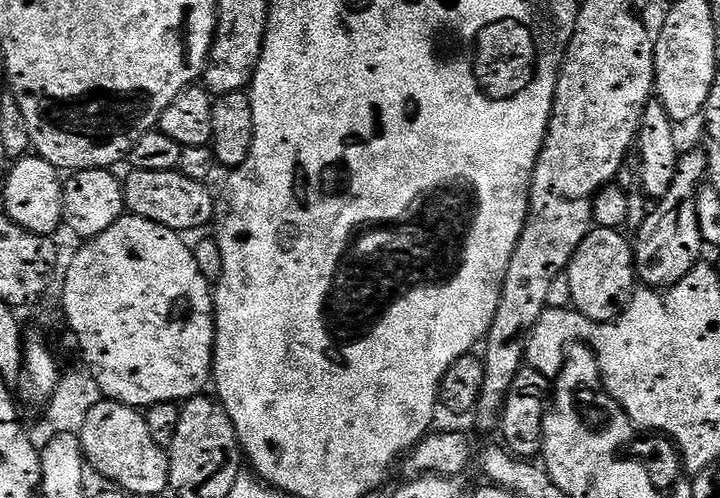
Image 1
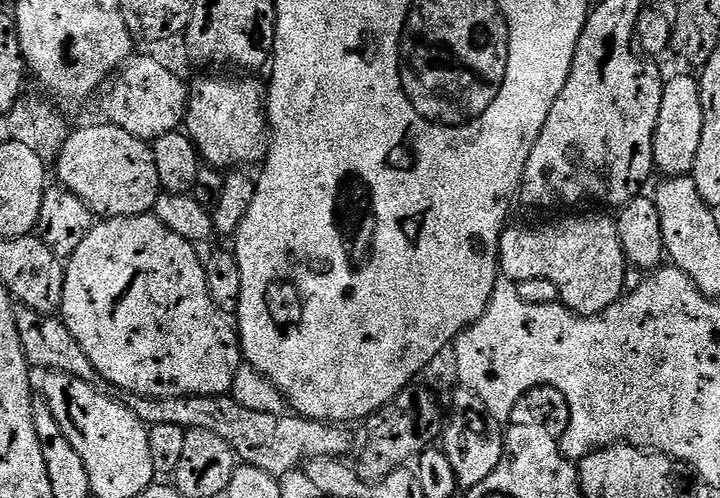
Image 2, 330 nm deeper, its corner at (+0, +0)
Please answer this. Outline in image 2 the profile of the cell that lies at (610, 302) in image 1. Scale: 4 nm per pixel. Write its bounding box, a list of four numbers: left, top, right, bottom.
[500,214,626,316]

